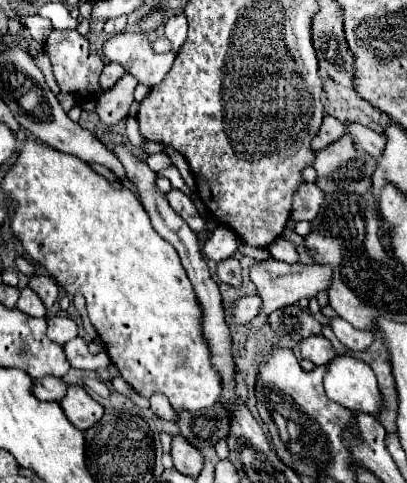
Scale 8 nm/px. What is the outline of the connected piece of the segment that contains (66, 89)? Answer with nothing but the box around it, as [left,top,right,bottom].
[45,29,105,97]

